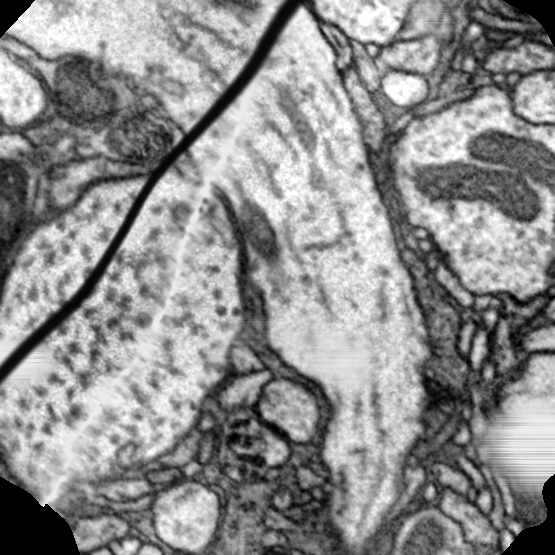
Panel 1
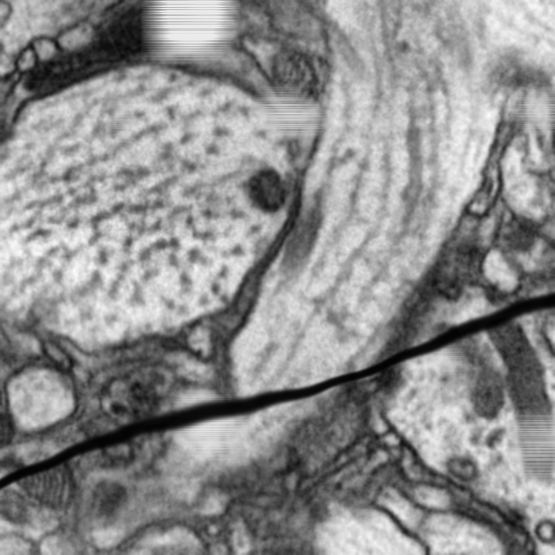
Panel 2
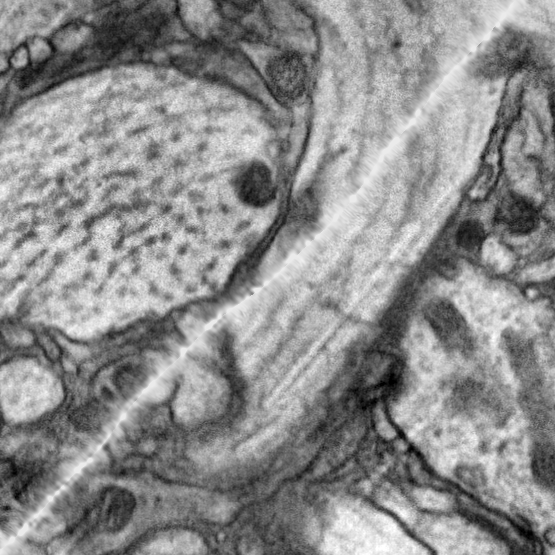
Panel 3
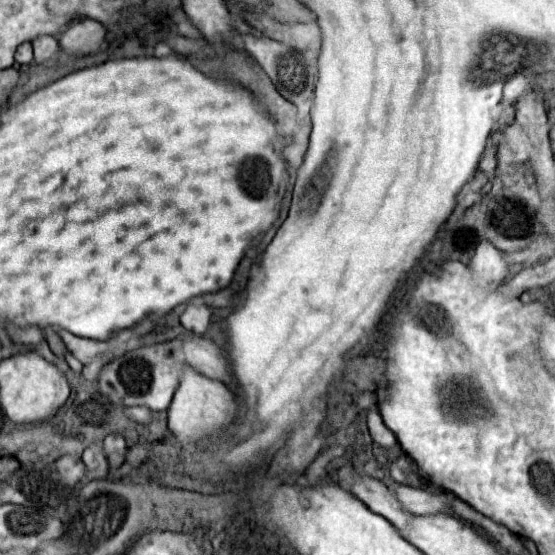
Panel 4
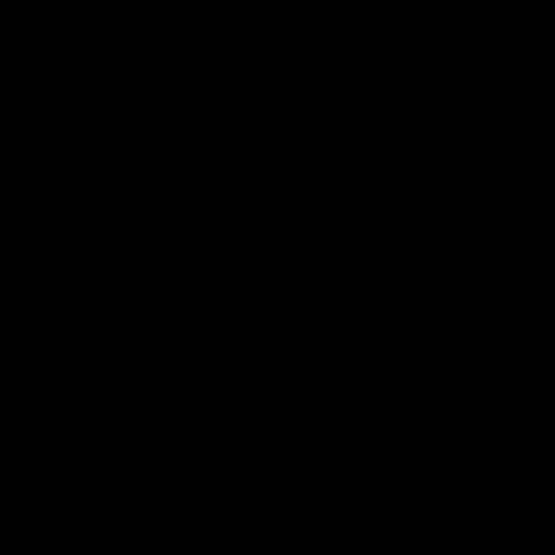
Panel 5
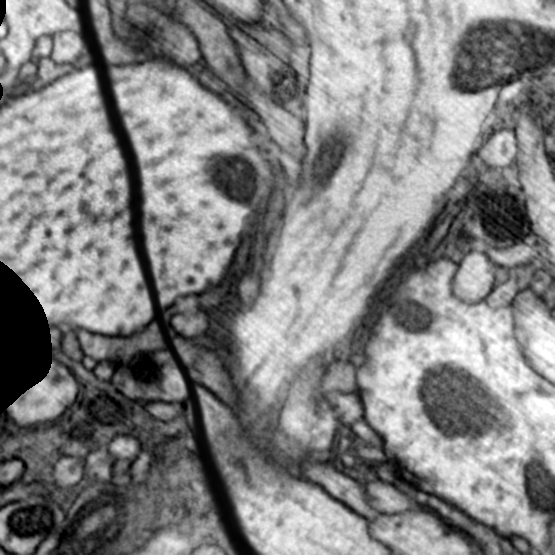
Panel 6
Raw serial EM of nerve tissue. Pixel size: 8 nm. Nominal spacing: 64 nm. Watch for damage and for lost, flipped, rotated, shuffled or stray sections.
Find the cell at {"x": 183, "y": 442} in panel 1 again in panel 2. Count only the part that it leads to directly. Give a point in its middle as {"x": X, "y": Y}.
{"x": 93, "y": 362}

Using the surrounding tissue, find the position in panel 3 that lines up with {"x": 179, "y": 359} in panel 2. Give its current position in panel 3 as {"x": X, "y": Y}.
{"x": 167, "y": 342}

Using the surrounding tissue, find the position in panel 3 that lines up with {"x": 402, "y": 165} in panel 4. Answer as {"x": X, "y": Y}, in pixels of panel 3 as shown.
{"x": 405, "y": 159}

